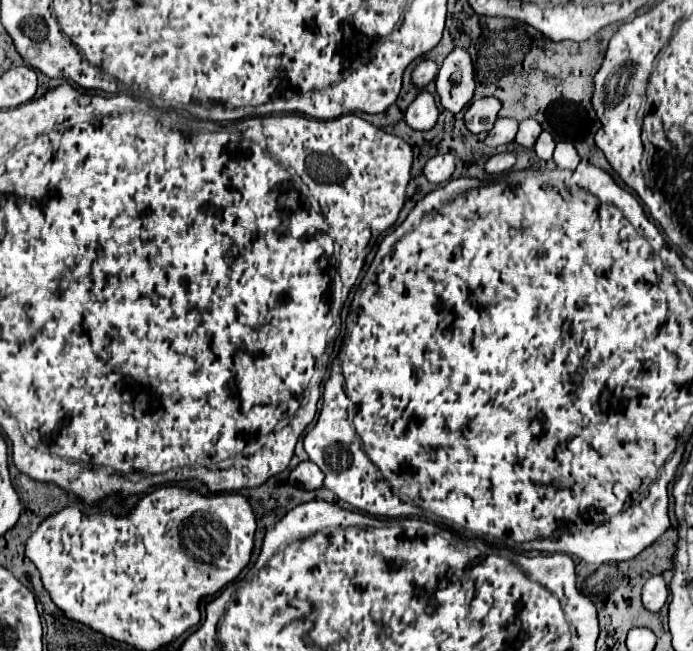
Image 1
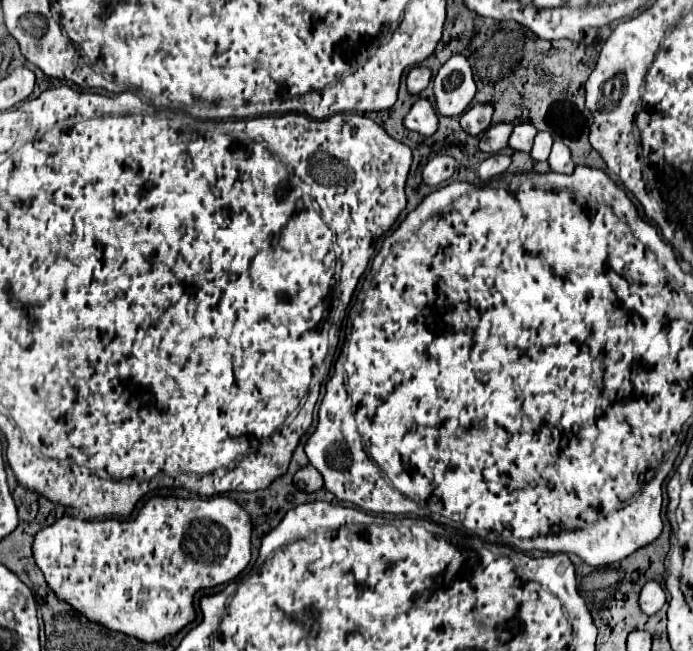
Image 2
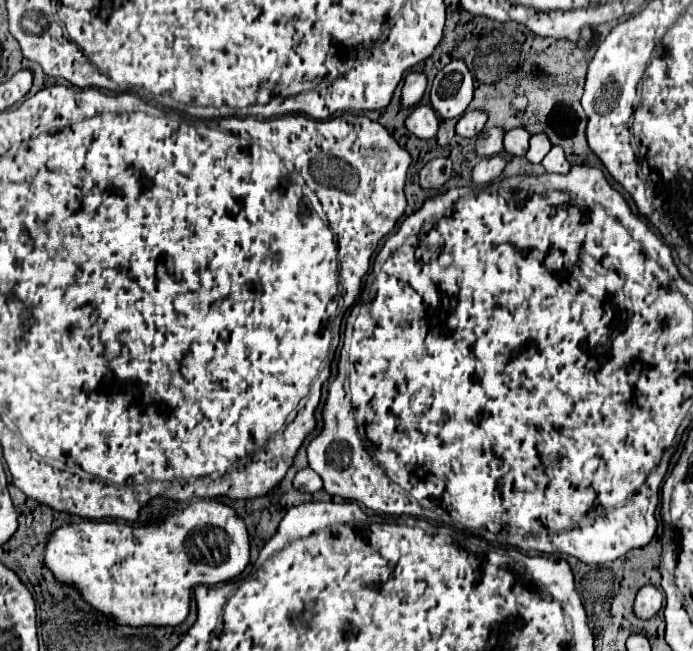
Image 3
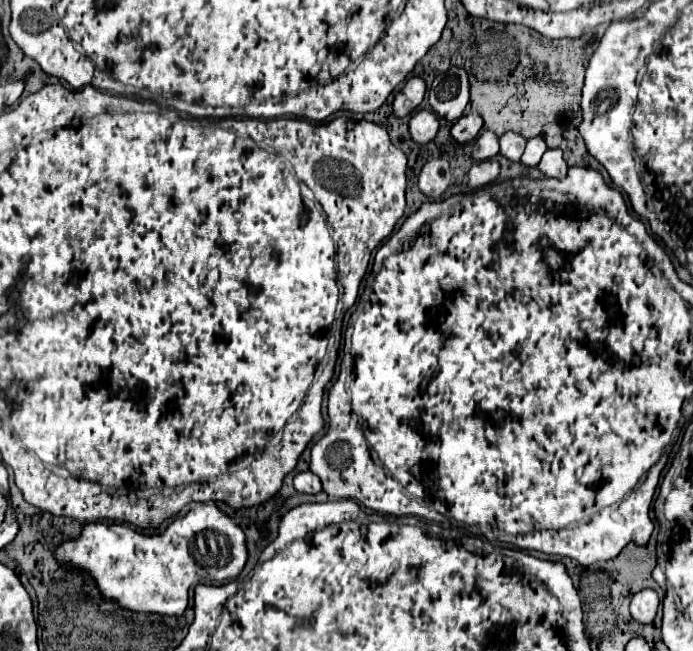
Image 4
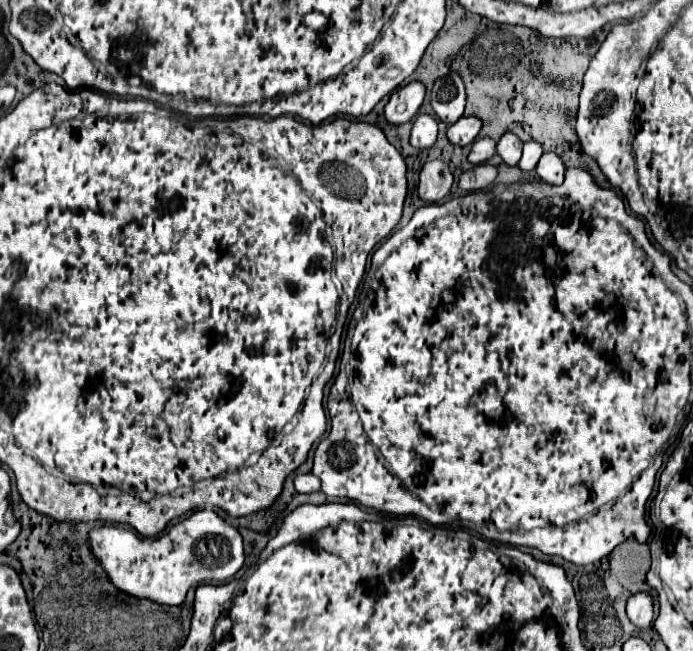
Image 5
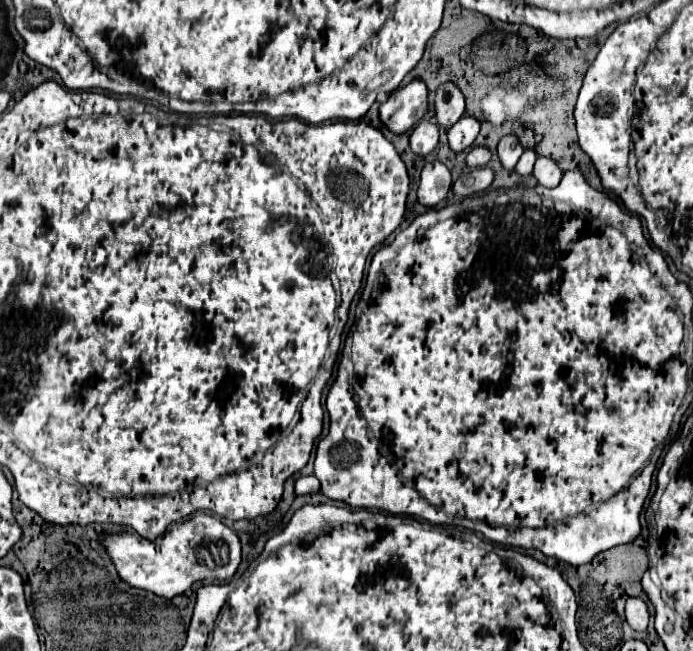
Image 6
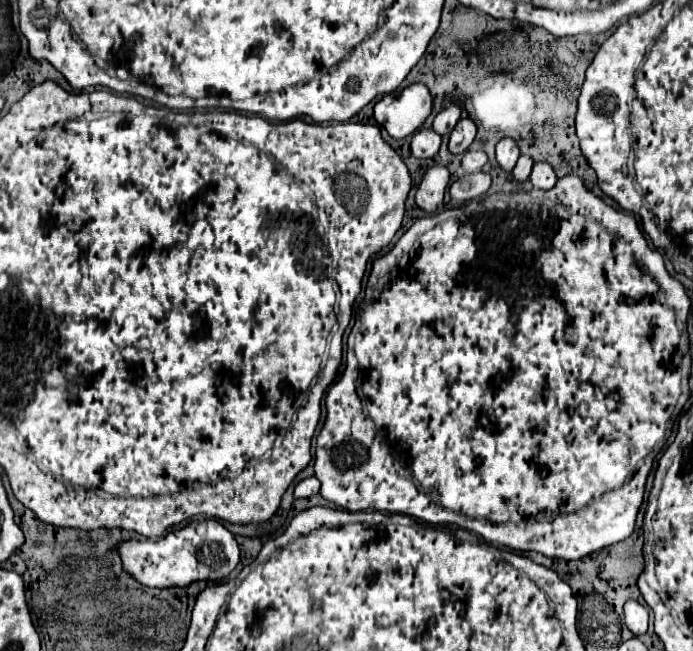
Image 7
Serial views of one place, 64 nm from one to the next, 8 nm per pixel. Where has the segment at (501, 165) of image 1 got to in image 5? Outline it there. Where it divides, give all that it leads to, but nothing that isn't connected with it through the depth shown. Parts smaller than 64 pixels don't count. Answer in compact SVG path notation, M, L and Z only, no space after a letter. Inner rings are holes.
M480 164L468 172L464 172L460 176L460 188L466 192L476 192L476 190L484 190L486 186L490 186L496 178L498 170L492 164Z

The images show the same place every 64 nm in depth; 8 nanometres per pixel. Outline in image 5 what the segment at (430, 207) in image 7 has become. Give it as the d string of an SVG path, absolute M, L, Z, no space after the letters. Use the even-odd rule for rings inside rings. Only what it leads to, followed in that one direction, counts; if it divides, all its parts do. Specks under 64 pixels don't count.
M432 160L426 162L420 170L420 182L418 182L418 196L424 202L440 202L452 188L452 172L446 162Z

